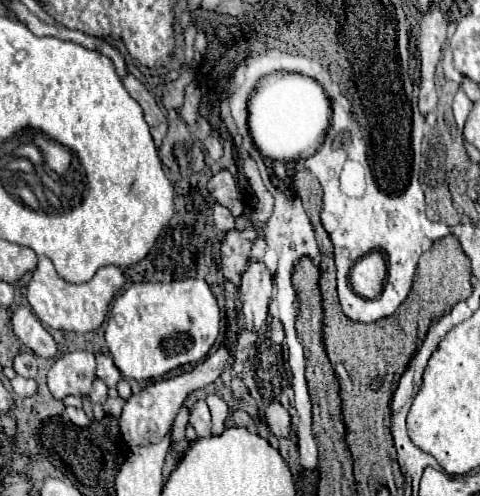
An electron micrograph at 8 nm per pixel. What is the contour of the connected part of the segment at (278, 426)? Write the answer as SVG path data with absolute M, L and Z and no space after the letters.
M271 402L267 408L267 424L277 436L289 436L289 414L279 402Z

